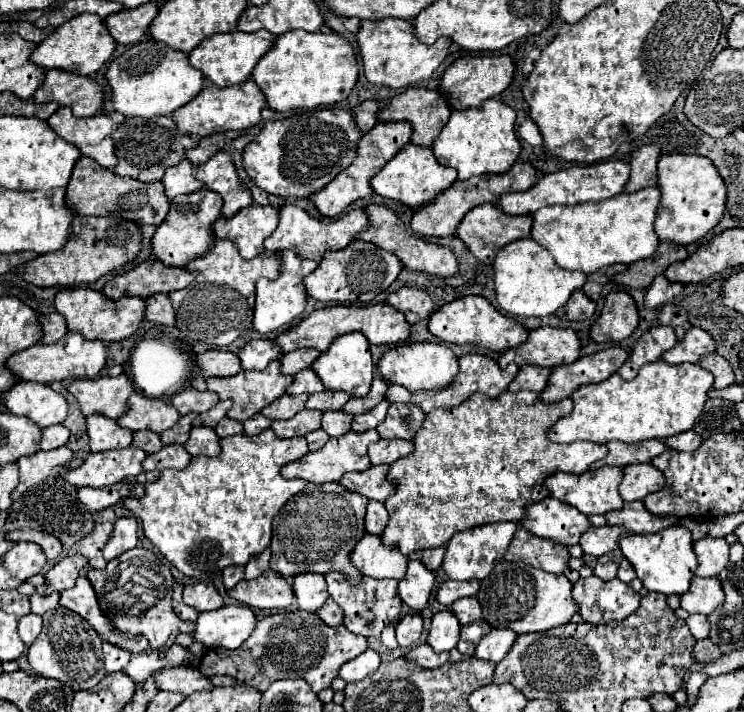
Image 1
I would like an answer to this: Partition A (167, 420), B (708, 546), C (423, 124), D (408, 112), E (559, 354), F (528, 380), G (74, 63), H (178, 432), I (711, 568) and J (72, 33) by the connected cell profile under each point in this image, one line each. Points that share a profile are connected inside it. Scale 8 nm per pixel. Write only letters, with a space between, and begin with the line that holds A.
A
B I
C D
E
F
G J
H

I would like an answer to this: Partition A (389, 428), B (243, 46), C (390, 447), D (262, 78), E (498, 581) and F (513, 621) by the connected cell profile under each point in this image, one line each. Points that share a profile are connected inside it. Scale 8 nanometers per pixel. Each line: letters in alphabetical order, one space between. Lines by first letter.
A
B
C
D
E F

